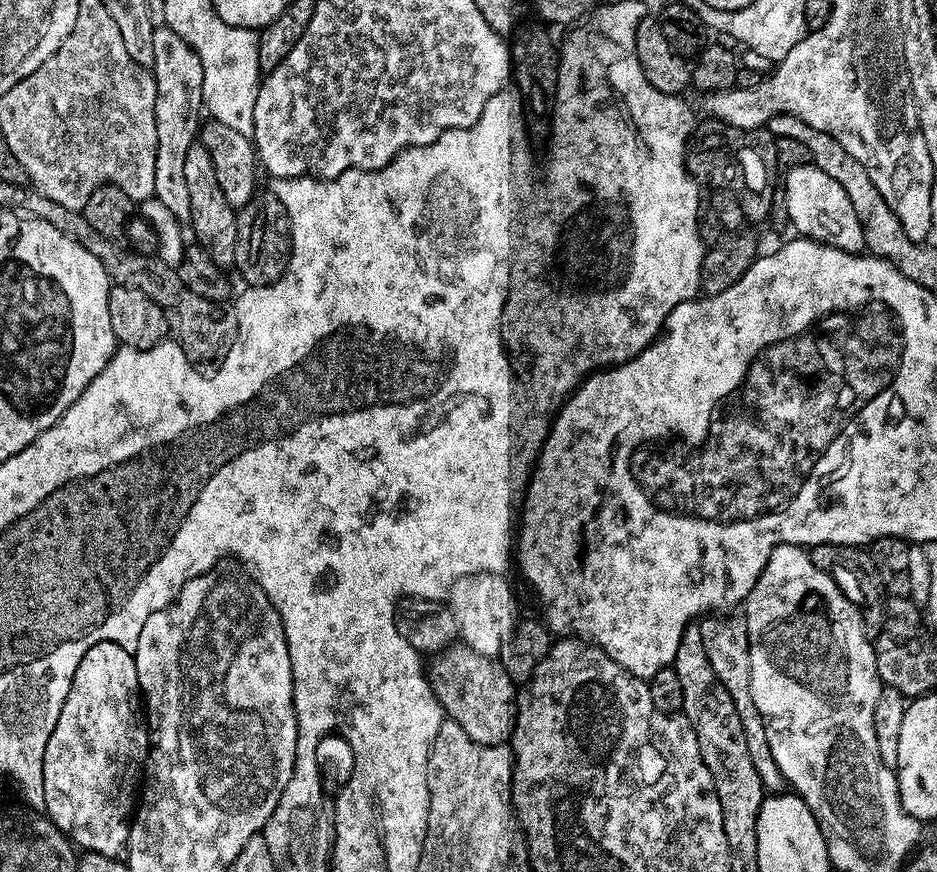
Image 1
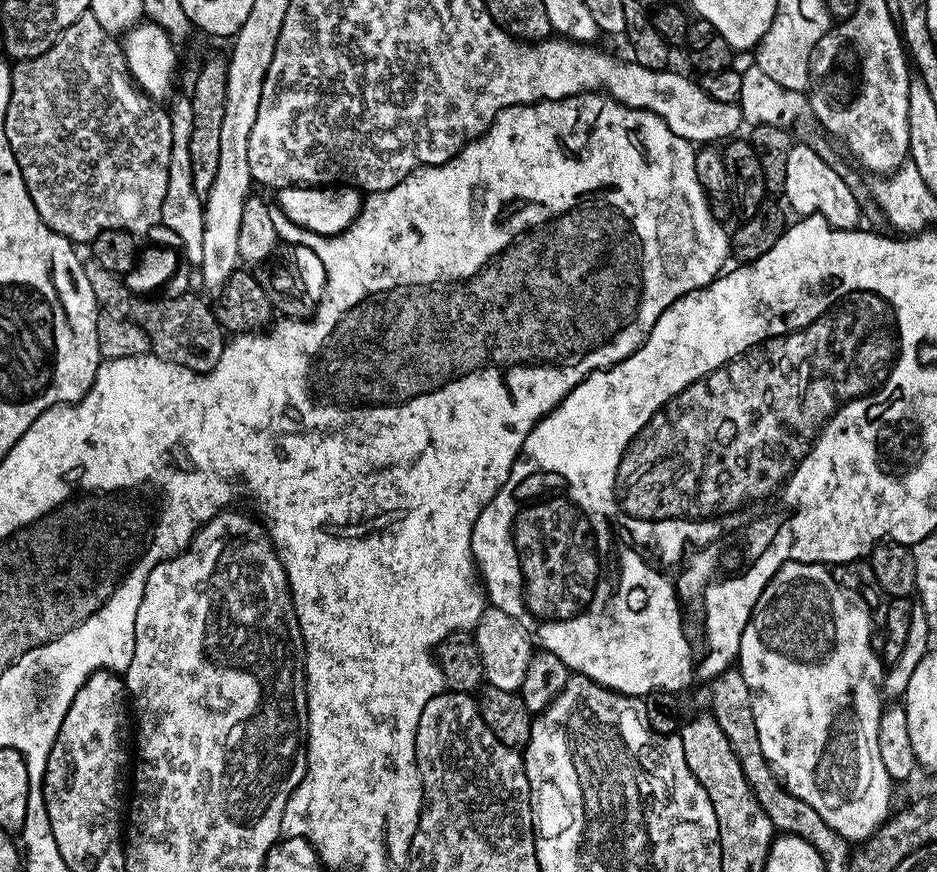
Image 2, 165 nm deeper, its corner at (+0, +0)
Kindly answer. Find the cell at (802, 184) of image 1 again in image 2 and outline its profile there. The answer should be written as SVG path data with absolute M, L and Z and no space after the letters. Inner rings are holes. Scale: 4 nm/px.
M793 143L786 165L786 180L783 199L788 199L787 207L797 213L797 217L821 216L826 218L834 228L855 229L860 220L860 204L852 193L852 188L836 173L833 165L827 164L816 153L811 143Z

